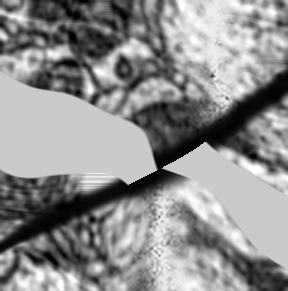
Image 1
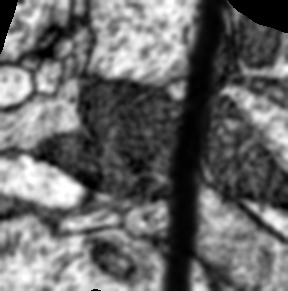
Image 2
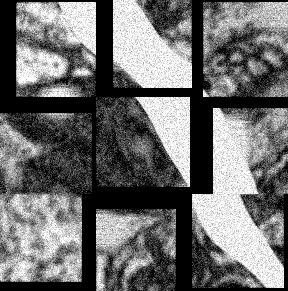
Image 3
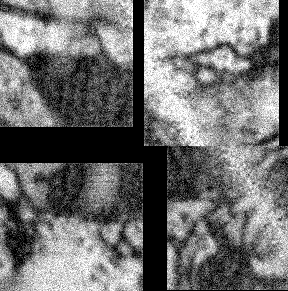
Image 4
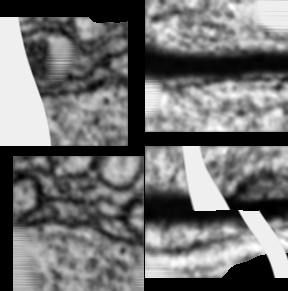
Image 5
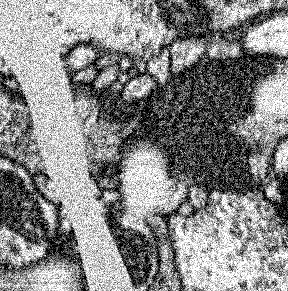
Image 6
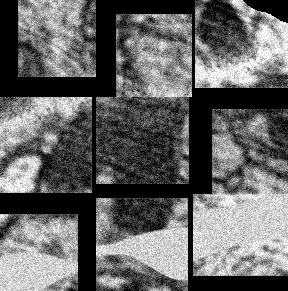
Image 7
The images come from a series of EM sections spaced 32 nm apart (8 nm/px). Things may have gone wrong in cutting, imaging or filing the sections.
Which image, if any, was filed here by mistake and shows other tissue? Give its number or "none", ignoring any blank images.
5

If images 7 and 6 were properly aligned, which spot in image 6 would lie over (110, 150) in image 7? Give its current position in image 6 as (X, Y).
(215, 121)

